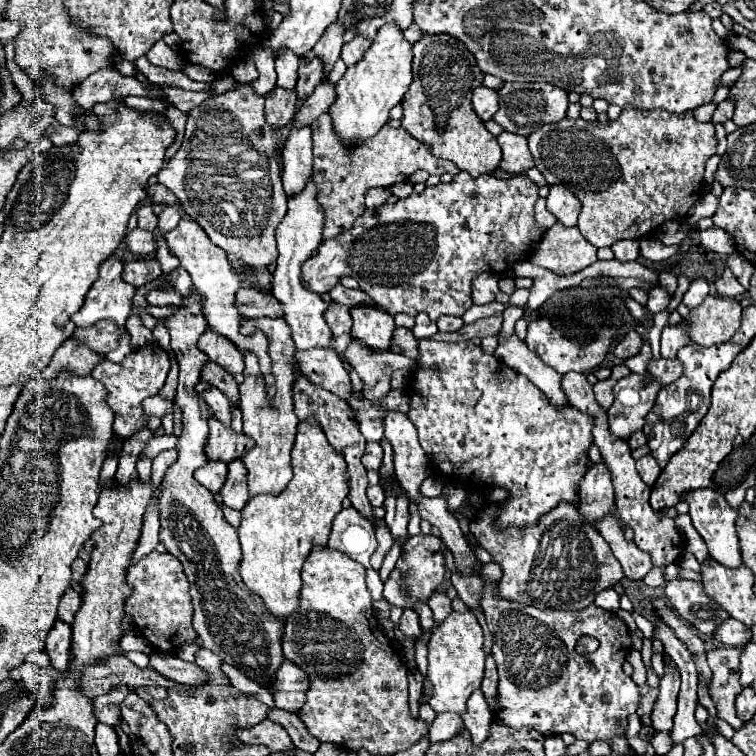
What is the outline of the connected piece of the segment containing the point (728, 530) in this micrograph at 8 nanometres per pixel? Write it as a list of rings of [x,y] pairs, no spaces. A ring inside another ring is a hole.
[[[708,488],[706,492],[690,492],[690,496],[686,496],[686,502],[690,504],[692,524],[698,530],[698,534],[704,538],[710,556],[714,556],[720,564],[726,564],[728,568],[738,568],[738,564],[742,562],[740,560],[740,546],[738,546],[736,526],[734,526],[734,520],[738,516],[738,512],[732,510],[728,506],[728,502],[724,500],[724,496],[714,492],[712,488]]]

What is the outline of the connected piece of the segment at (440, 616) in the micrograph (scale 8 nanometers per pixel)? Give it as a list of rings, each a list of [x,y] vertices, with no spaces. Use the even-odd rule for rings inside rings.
[[[436,592],[436,594],[432,596],[432,600],[428,602],[428,606],[430,606],[432,612],[434,612],[434,622],[436,622],[436,626],[442,624],[442,622],[446,620],[446,616],[452,612],[448,596],[442,594],[442,592]]]

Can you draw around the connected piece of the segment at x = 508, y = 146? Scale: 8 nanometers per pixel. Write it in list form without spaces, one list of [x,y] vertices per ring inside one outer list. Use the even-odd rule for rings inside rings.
[[[502,132],[498,136],[498,144],[502,148],[502,162],[500,168],[508,174],[518,174],[518,172],[526,172],[534,166],[534,160],[530,156],[528,150],[528,142],[526,136],[518,136],[518,134],[510,134],[510,132]]]

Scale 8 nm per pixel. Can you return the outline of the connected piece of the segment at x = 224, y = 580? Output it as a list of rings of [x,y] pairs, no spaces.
[[[190,292],[190,296],[184,298],[184,306],[180,306],[172,316],[166,318],[166,326],[170,332],[170,346],[178,358],[180,364],[180,378],[178,378],[178,390],[174,396],[174,404],[182,410],[182,434],[178,438],[176,450],[178,450],[178,460],[166,470],[162,478],[162,490],[160,490],[160,542],[166,546],[170,554],[174,554],[182,564],[184,564],[184,574],[188,576],[190,582],[190,596],[192,596],[192,606],[194,606],[194,618],[192,626],[196,634],[202,640],[202,646],[218,654],[224,662],[236,666],[242,670],[246,676],[252,680],[260,682],[260,686],[266,686],[270,682],[270,676],[278,670],[278,664],[284,662],[282,656],[282,622],[274,620],[274,616],[266,616],[266,610],[262,610],[262,600],[254,596],[248,588],[244,588],[242,578],[238,576],[238,560],[242,558],[240,552],[240,542],[236,528],[230,526],[218,508],[214,496],[198,482],[194,480],[194,470],[204,466],[208,462],[204,446],[208,440],[208,418],[210,418],[210,408],[206,400],[196,392],[196,384],[200,382],[202,366],[206,362],[206,356],[198,350],[196,342],[198,338],[206,332],[206,320],[202,316],[202,310],[198,308],[198,292]]]

